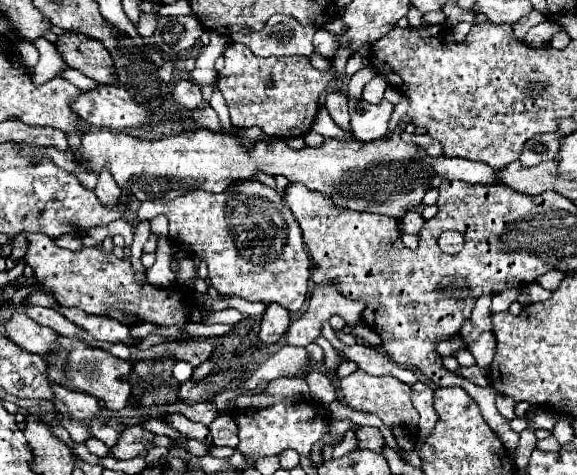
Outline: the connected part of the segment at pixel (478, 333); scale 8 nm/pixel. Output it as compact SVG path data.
M480 296L474 304L470 320L466 320L466 324L460 328L462 340L474 354L476 364L482 368L490 366L496 352L496 336L492 332L490 302L492 302L492 296Z

